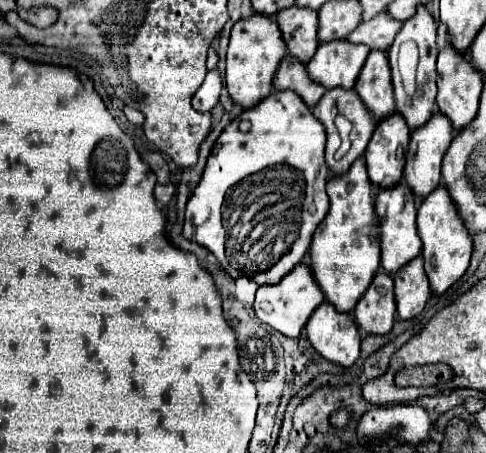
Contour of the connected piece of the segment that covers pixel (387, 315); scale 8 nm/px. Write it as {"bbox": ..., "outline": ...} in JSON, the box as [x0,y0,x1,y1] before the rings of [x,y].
{"bbox":[353,274,395,334],"outline":[[[375,274],[367,292],[357,302],[353,316],[357,326],[367,334],[387,334],[395,324],[395,296],[393,278],[389,274]]]}

